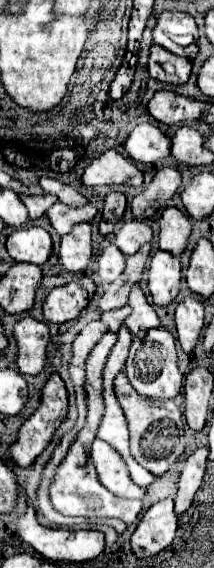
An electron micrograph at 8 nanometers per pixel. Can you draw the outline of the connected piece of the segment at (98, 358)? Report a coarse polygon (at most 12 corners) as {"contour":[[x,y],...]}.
{"contour":[[108,332],[88,356],[88,418],[60,464],[50,500],[64,516],[136,522],[142,500],[108,492],[88,448],[104,416]]}

